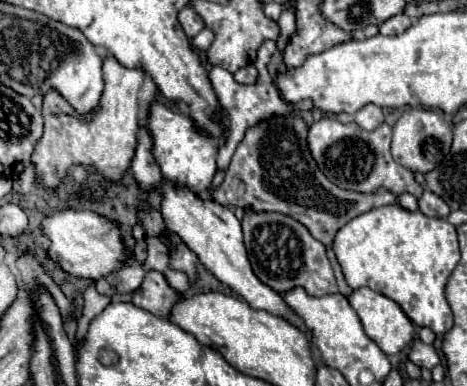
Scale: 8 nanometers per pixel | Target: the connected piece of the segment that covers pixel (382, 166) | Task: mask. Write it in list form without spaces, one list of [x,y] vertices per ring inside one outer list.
[[[323,117],[315,121],[307,133],[307,147],[317,167],[331,183],[339,185],[341,189],[367,193],[385,187],[393,193],[411,193],[419,199],[423,193],[421,185],[415,183],[413,173],[409,169],[403,169],[403,165],[393,161],[389,145],[391,145],[391,127],[387,123],[379,125],[375,131],[363,131],[355,123],[341,123],[333,117]]]

